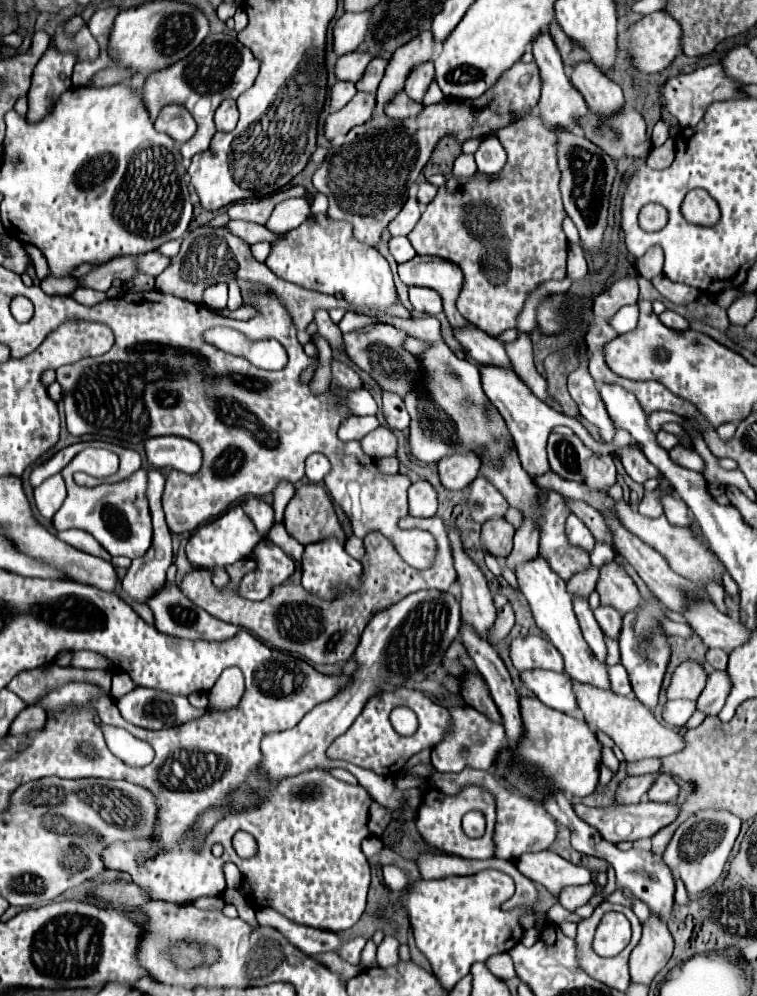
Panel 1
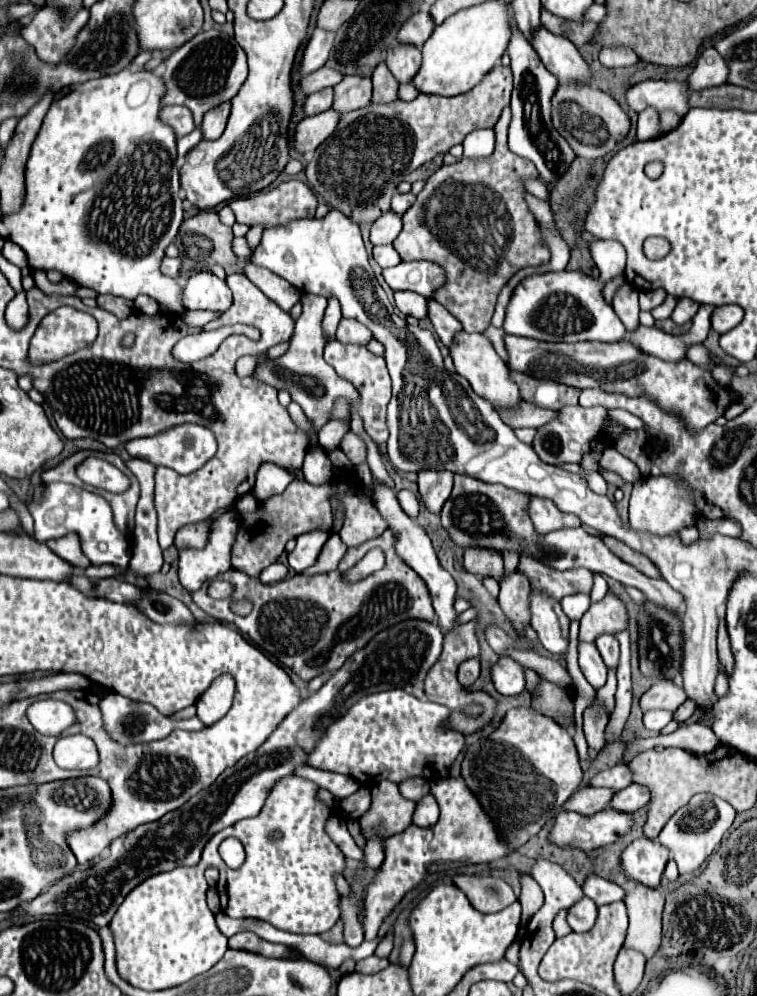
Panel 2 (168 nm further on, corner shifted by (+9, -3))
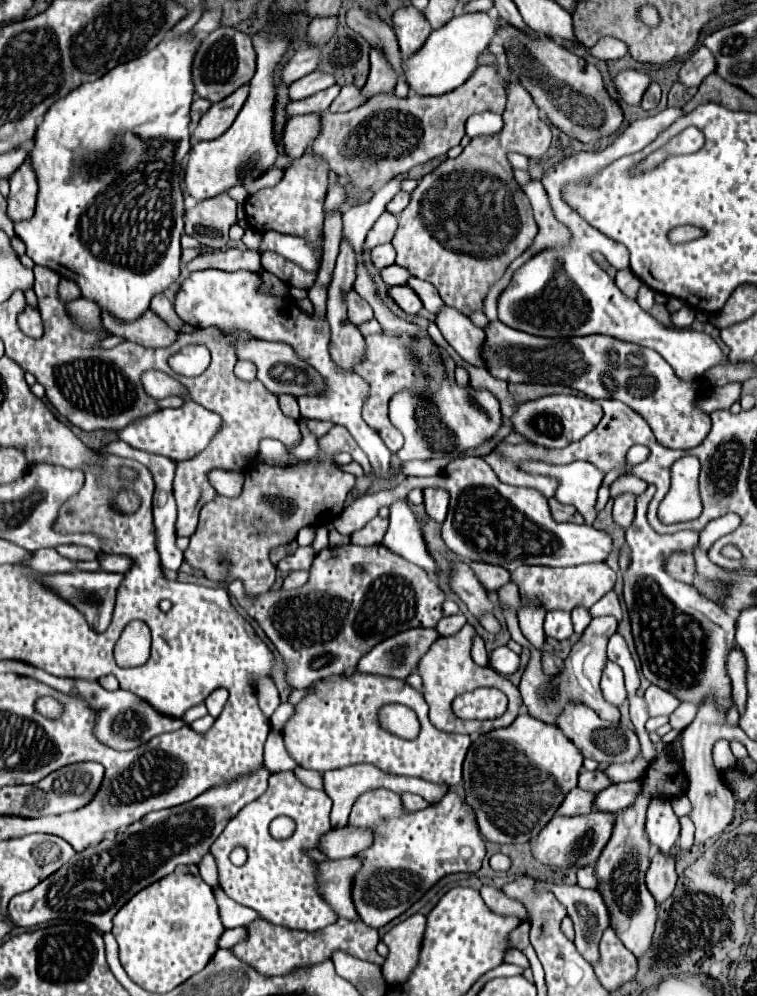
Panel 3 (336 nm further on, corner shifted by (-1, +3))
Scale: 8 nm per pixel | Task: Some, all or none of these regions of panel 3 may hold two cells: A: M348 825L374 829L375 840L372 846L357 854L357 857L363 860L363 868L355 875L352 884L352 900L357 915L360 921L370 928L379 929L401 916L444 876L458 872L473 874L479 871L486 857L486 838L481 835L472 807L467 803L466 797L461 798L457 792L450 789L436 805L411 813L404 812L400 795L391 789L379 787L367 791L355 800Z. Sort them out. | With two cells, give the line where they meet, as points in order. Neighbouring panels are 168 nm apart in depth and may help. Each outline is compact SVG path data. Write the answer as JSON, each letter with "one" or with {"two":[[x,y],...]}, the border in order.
{"A":"one"}

